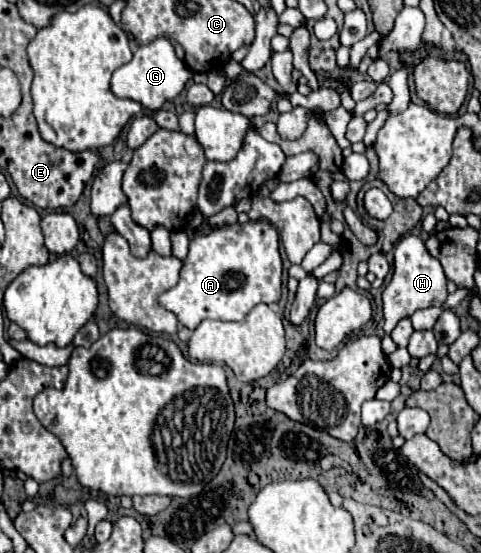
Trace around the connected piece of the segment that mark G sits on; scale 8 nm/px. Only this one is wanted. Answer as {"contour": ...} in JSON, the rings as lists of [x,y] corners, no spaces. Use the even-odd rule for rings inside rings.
{"contour":[[[159,37],[147,45],[141,45],[133,53],[133,59],[129,63],[115,69],[111,77],[111,91],[121,99],[133,99],[141,103],[147,111],[159,111],[163,103],[171,101],[183,91],[185,83],[191,77],[193,77],[193,71],[189,71],[189,67],[175,55],[171,41],[165,37]]]}

